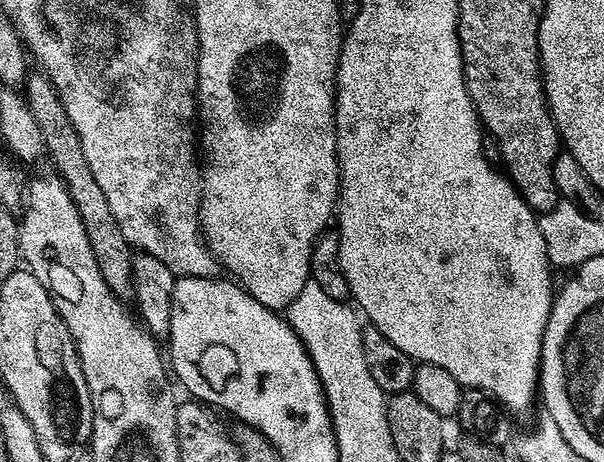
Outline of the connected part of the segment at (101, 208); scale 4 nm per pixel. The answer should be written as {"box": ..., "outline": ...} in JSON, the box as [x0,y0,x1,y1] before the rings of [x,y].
{"box":[22,70,134,302],"outline":[[[42,70],[29,71],[28,78],[22,85],[22,95],[30,106],[30,114],[34,114],[34,119],[38,122],[38,130],[42,130],[47,159],[52,159],[52,166],[64,179],[74,206],[78,206],[78,216],[86,226],[86,236],[90,238],[90,248],[94,250],[94,258],[98,261],[98,270],[102,270],[102,278],[106,278],[106,284],[114,295],[125,302],[131,301],[134,296],[134,249],[126,242],[126,234],[122,234],[118,227],[118,218],[114,218],[110,211],[106,194],[102,194],[94,173],[90,171],[90,162],[86,162],[86,153],[82,150],[78,130],[74,130],[74,122],[70,122],[70,114],[66,114],[66,106],[62,106],[54,82],[50,82],[50,78]]]}

